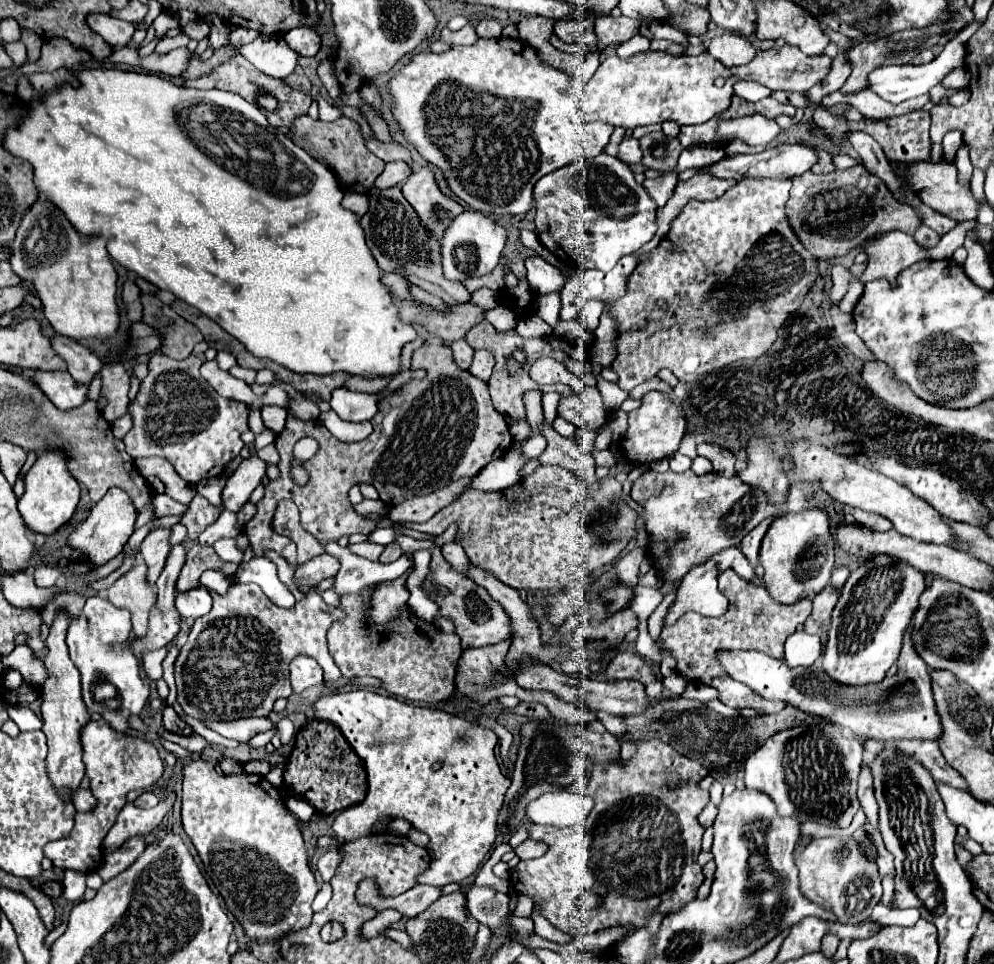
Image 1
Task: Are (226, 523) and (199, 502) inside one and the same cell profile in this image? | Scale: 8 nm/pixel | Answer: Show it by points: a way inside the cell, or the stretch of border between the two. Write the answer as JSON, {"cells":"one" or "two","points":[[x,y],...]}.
{"cells":"two","points":[[197,542],[198,537],[210,525],[212,525],[212,523],[216,522],[216,519],[218,519],[218,517],[221,515],[221,510]]}

